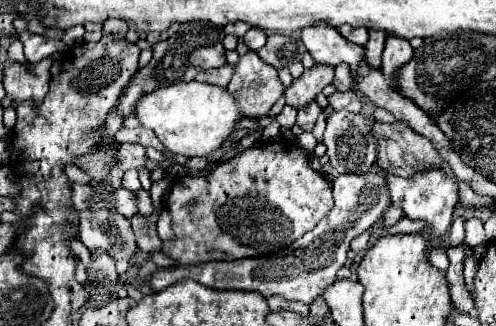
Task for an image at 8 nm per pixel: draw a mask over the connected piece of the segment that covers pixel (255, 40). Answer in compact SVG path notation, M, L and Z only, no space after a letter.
M249 29L243 37L243 43L251 49L251 51L259 51L267 41L267 33L261 29Z

